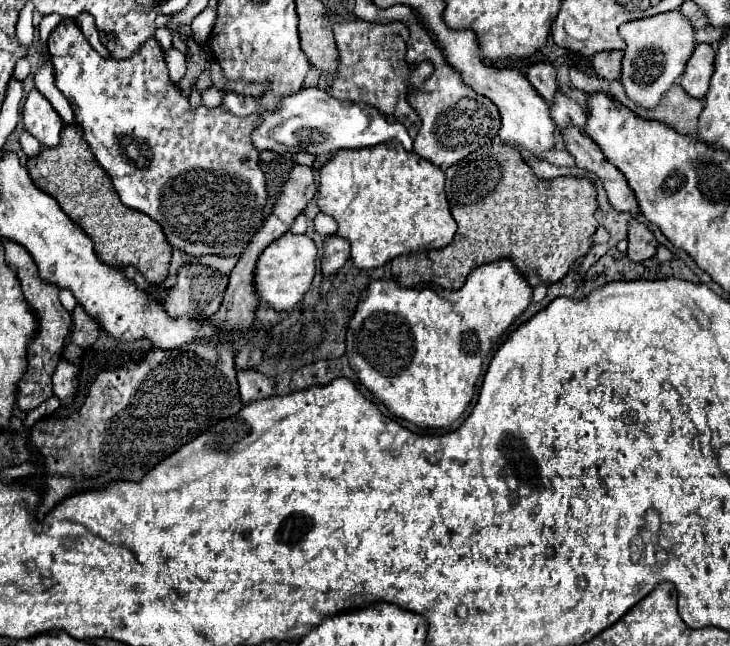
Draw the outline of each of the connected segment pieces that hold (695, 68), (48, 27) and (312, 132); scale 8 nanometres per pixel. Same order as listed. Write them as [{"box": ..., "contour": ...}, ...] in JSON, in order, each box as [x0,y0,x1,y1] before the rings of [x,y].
[{"box":[680,43,714,99],"contour":[[[698,43],[692,57],[686,63],[680,85],[690,97],[702,99],[708,91],[708,83],[714,71],[714,49],[708,43]]]},{"box":[38,15,62,43],"contour":[[[46,15],[46,19],[40,21],[38,29],[40,29],[40,43],[46,43],[48,41],[48,35],[56,29],[56,25],[62,21],[60,15]]]},{"box":[222,87,412,153],"contour":[[[312,87],[302,89],[286,99],[282,99],[282,105],[276,113],[266,113],[262,107],[256,105],[254,97],[238,95],[238,93],[224,93],[222,107],[232,115],[262,115],[262,125],[254,129],[252,141],[258,151],[270,149],[276,153],[336,153],[338,149],[362,149],[362,147],[374,147],[380,143],[388,143],[396,139],[402,143],[406,151],[412,151],[412,139],[406,131],[406,127],[398,121],[388,121],[386,115],[382,115],[376,107],[370,107],[366,103],[354,103],[354,101],[338,101],[326,91]]]}]

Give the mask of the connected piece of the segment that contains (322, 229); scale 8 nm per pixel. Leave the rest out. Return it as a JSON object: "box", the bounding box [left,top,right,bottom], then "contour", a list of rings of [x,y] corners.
{"box":[314,213,336,235],"contour":[[[318,213],[314,219],[314,231],[320,235],[334,235],[336,233],[336,221],[330,219],[328,215]]]}

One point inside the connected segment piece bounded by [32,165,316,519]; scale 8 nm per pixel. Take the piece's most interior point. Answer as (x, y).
(134, 416)

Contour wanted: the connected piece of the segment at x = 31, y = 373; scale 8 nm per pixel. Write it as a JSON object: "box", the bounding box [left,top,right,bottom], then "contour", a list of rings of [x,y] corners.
{"box":[2,239,72,411],"contour":[[[4,239],[2,245],[4,245],[4,251],[6,251],[6,263],[18,273],[22,293],[24,293],[28,305],[36,311],[38,325],[40,325],[38,331],[36,331],[36,337],[28,343],[28,369],[26,369],[22,381],[18,383],[18,407],[22,411],[32,411],[42,401],[46,401],[48,397],[54,395],[52,393],[52,373],[54,373],[54,369],[58,365],[58,359],[62,355],[64,339],[70,333],[72,317],[70,317],[70,311],[66,311],[60,303],[60,299],[58,299],[58,291],[60,291],[58,285],[48,283],[38,275],[38,269],[36,269],[36,263],[34,263],[32,255],[22,245],[18,245],[14,241]]]}

